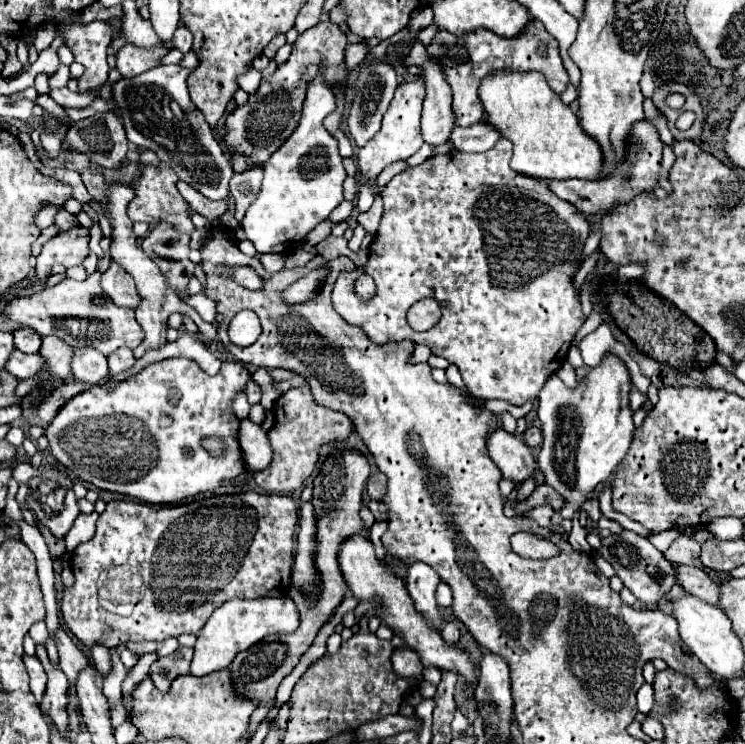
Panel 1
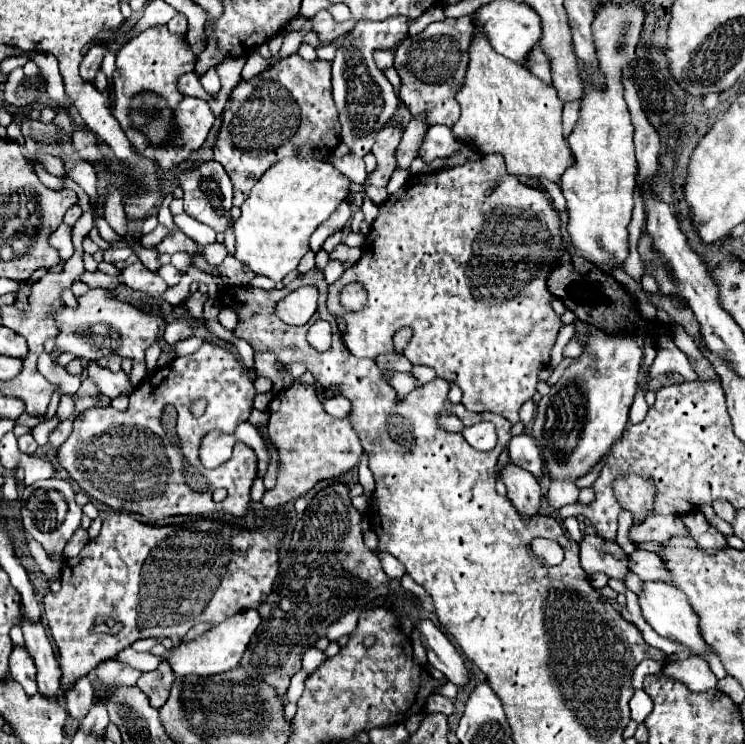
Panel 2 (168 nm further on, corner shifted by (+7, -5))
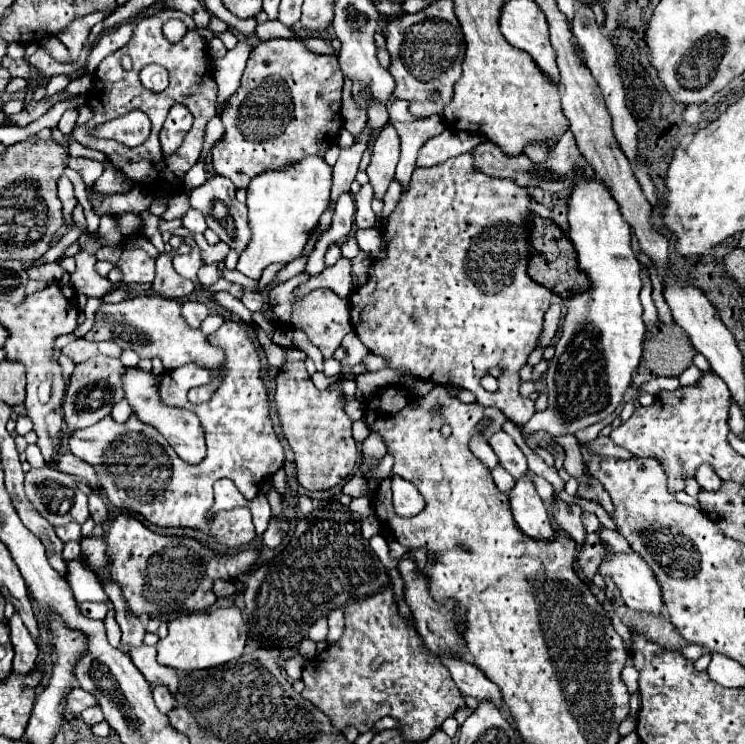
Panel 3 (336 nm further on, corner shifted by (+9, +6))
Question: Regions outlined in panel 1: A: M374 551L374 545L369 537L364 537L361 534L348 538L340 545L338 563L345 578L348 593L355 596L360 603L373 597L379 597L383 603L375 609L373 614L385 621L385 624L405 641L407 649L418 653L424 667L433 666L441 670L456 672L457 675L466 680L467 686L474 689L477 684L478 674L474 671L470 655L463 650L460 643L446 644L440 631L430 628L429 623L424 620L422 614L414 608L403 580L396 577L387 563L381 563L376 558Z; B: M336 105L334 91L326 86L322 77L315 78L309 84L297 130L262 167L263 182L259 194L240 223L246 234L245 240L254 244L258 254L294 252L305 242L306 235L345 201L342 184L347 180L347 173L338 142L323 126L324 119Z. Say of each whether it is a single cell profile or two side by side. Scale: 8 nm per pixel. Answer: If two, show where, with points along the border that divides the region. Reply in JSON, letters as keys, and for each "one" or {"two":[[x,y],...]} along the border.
{"A":"one","B":"one"}

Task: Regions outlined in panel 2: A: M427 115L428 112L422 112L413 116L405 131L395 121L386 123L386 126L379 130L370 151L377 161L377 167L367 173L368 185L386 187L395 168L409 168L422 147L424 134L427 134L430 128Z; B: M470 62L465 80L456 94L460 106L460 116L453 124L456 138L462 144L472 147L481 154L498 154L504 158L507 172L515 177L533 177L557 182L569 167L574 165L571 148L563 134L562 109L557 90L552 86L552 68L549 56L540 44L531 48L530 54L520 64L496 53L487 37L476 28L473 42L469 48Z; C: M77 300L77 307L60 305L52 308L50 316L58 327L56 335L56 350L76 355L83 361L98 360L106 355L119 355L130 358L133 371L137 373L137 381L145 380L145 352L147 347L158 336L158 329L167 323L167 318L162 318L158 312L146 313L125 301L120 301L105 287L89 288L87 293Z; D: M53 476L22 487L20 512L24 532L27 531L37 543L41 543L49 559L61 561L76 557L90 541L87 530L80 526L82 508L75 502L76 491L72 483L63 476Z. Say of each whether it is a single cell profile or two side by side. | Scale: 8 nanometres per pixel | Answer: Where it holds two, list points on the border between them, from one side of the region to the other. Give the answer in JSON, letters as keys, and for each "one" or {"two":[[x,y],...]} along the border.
{"A":{"two":[[404,131],[396,148],[397,167]]},"B":{"two":[[519,64],[535,75],[551,85]]},"C":"one","D":{"two":[[80,526],[64,545],[62,551],[64,557]]}}

